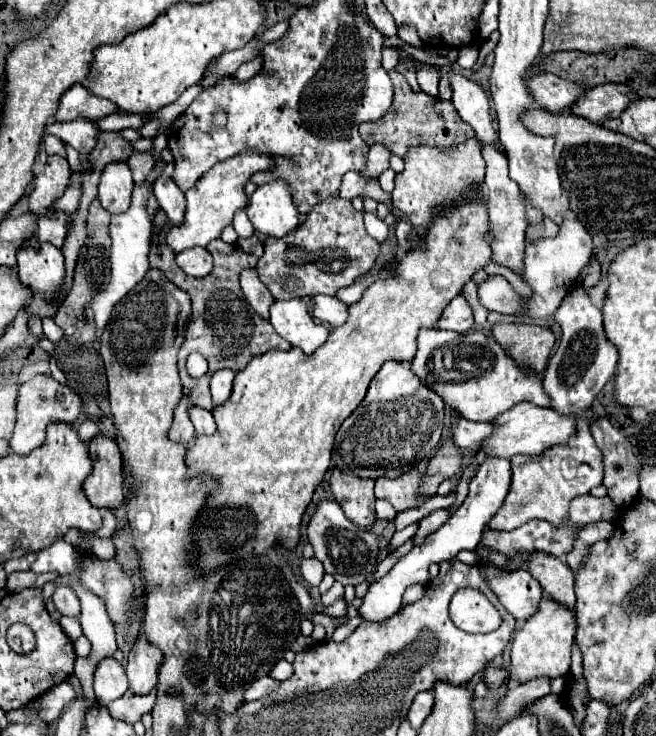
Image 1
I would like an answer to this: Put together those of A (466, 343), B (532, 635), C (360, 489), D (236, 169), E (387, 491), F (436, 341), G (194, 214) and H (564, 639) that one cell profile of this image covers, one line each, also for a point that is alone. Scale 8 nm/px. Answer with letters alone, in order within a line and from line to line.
A F
B H
C
D G
E

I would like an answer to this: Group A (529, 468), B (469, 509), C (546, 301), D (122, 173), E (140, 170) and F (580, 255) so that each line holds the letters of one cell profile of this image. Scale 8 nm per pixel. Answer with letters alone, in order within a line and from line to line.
A
B
C F
D
E

